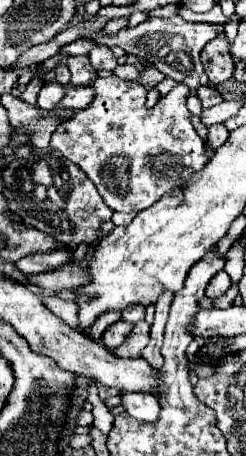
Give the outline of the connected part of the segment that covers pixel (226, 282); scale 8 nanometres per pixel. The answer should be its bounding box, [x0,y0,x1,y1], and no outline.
[206,270,230,298]

